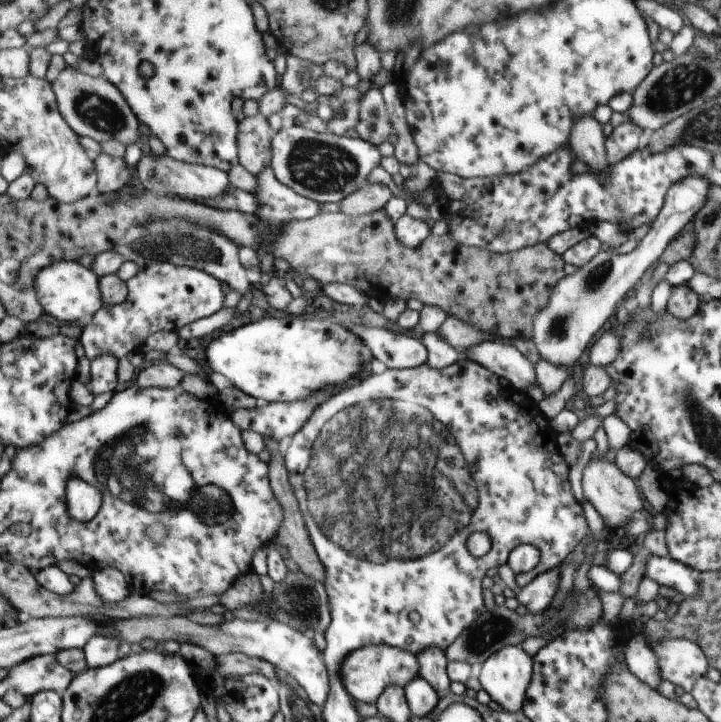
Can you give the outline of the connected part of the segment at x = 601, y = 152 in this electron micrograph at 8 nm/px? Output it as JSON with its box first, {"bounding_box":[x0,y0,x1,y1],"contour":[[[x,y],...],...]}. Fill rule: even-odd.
{"bounding_box":[569,114,607,174],"contour":[[[591,114],[579,116],[569,130],[569,147],[574,158],[587,164],[593,174],[607,172],[605,160],[605,136],[601,132],[600,124]]]}

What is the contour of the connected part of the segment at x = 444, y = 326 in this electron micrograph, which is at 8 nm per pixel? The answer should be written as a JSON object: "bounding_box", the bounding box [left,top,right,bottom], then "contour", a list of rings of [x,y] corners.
{"bounding_box":[435,316,495,352],"contour":[[[447,316],[435,332],[437,332],[437,336],[441,340],[445,340],[451,348],[459,352],[469,348],[469,346],[473,346],[473,344],[477,344],[477,342],[481,342],[481,340],[495,339],[491,334],[477,330],[475,325],[471,326],[471,324],[465,324],[461,320]]]}

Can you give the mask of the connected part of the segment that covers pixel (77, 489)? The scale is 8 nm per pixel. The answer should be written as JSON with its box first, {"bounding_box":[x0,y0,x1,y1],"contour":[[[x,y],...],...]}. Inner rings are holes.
{"bounding_box":[67,476,102,522],"contour":[[[73,476],[67,482],[67,506],[76,521],[89,522],[100,513],[102,507],[101,489]]]}

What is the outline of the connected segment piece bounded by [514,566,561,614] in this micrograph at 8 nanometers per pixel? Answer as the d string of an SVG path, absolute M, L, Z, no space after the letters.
M559 566L539 576L532 578L527 586L520 588L514 598L525 606L526 612L531 614L539 614L543 610L547 610L547 606L552 602L552 598L557 592L557 584L559 584Z

